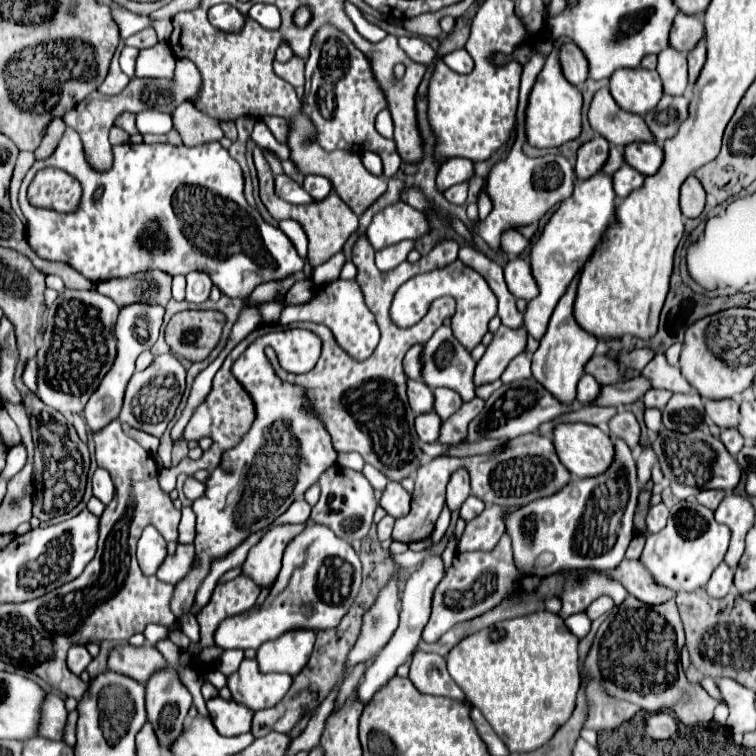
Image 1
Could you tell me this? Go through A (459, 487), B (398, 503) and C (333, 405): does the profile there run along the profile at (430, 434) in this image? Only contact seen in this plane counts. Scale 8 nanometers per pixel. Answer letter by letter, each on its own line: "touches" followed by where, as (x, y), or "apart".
A: apart
B: apart
C: touches (416, 430)

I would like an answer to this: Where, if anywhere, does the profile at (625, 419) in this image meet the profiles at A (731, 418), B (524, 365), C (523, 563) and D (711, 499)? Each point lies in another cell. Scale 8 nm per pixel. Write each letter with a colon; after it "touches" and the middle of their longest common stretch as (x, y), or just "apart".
A: apart
B: apart
C: touches (625, 443)
D: apart

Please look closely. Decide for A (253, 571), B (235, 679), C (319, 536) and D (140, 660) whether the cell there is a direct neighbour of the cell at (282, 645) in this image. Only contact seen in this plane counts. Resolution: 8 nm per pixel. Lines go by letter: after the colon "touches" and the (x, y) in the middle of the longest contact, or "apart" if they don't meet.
A: apart
B: touches (271, 672)
C: touches (287, 632)
D: apart

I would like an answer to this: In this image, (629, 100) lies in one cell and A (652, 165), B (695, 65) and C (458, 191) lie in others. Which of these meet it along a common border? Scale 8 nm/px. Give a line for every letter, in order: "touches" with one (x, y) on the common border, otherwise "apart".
A: apart
B: apart
C: apart

